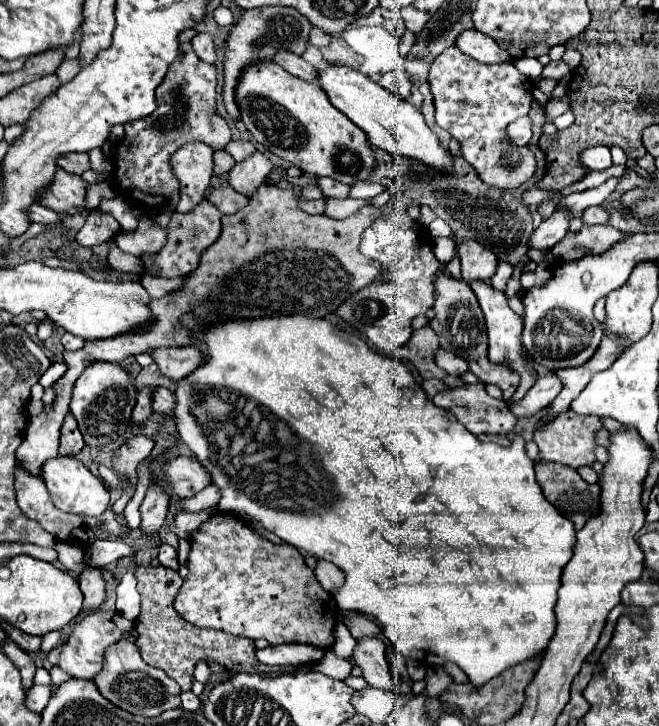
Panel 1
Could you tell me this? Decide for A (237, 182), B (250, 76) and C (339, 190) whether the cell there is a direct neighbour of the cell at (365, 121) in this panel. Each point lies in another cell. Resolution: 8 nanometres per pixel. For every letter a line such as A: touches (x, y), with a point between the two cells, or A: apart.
A: apart
B: touches (343, 113)
C: apart

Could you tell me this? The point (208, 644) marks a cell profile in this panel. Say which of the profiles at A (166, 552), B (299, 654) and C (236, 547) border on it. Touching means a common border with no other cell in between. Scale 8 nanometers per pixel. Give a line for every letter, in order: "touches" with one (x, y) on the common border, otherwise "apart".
A: touches (170, 567)
B: touches (257, 657)
C: touches (204, 627)

